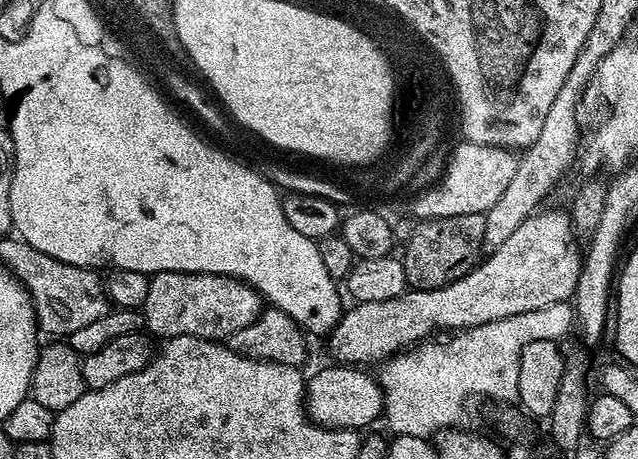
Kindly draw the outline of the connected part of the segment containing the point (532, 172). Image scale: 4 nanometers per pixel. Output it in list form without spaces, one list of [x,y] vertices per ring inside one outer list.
[[[594,28],[590,30],[589,36],[585,40],[585,46],[582,47],[576,62],[573,62],[573,67],[569,70],[569,75],[564,86],[561,86],[556,101],[552,106],[549,106],[548,117],[545,118],[544,125],[541,126],[541,133],[518,159],[513,178],[510,179],[505,193],[501,194],[501,198],[494,203],[497,208],[507,208],[507,216],[503,216],[503,224],[507,224],[507,220],[515,220],[515,212],[523,212],[526,218],[532,215],[542,205],[540,203],[546,194],[562,178],[571,162],[571,158],[567,154],[573,148],[575,150],[577,146],[579,138],[577,109],[584,90],[603,58],[620,42],[620,40],[611,40],[611,44],[607,44],[607,48],[599,48],[599,56],[587,56],[587,52],[595,52],[595,48],[591,48],[591,40],[599,40],[599,36],[595,36]]]

